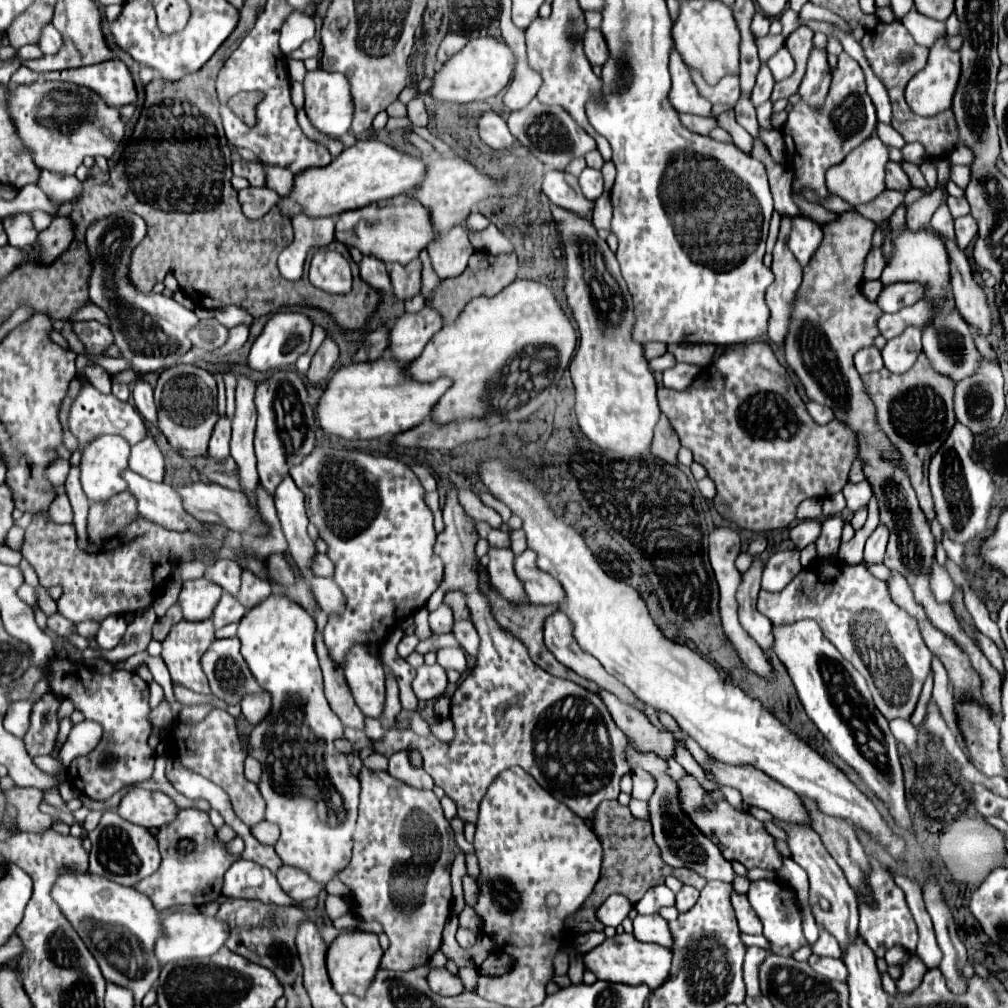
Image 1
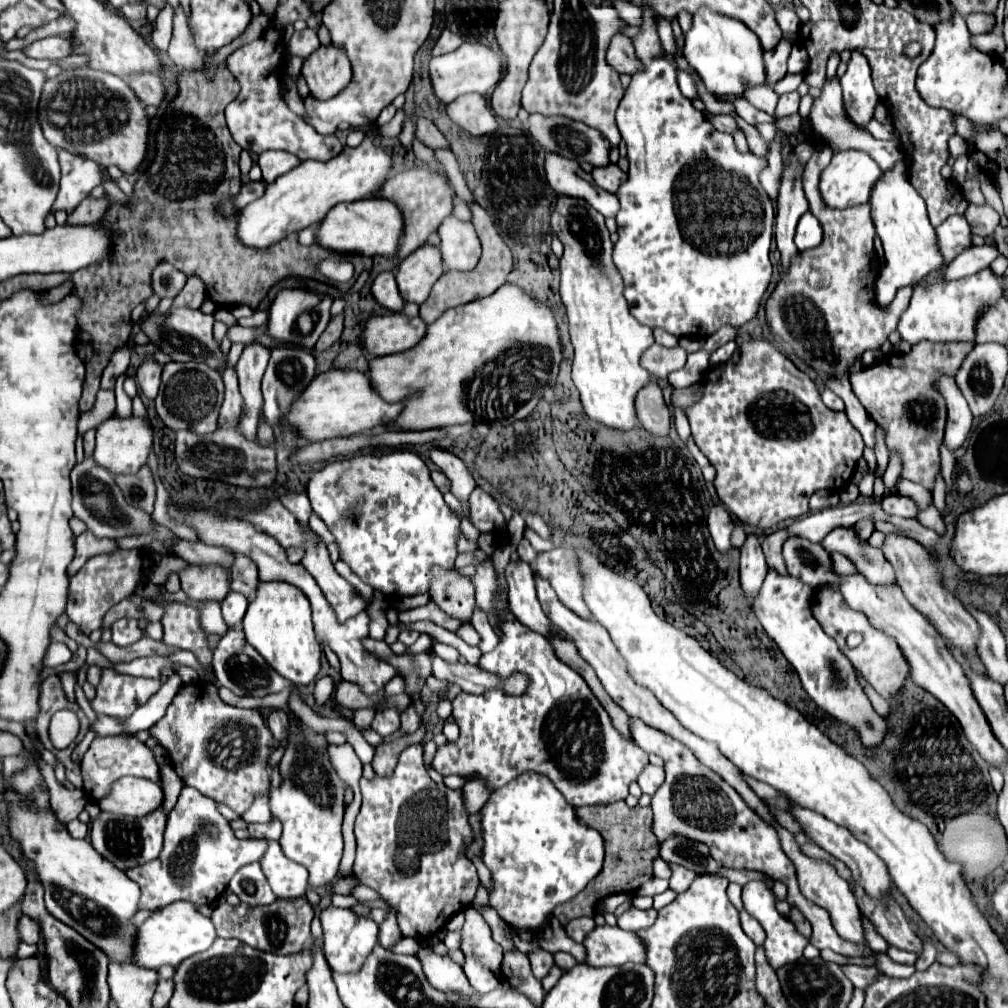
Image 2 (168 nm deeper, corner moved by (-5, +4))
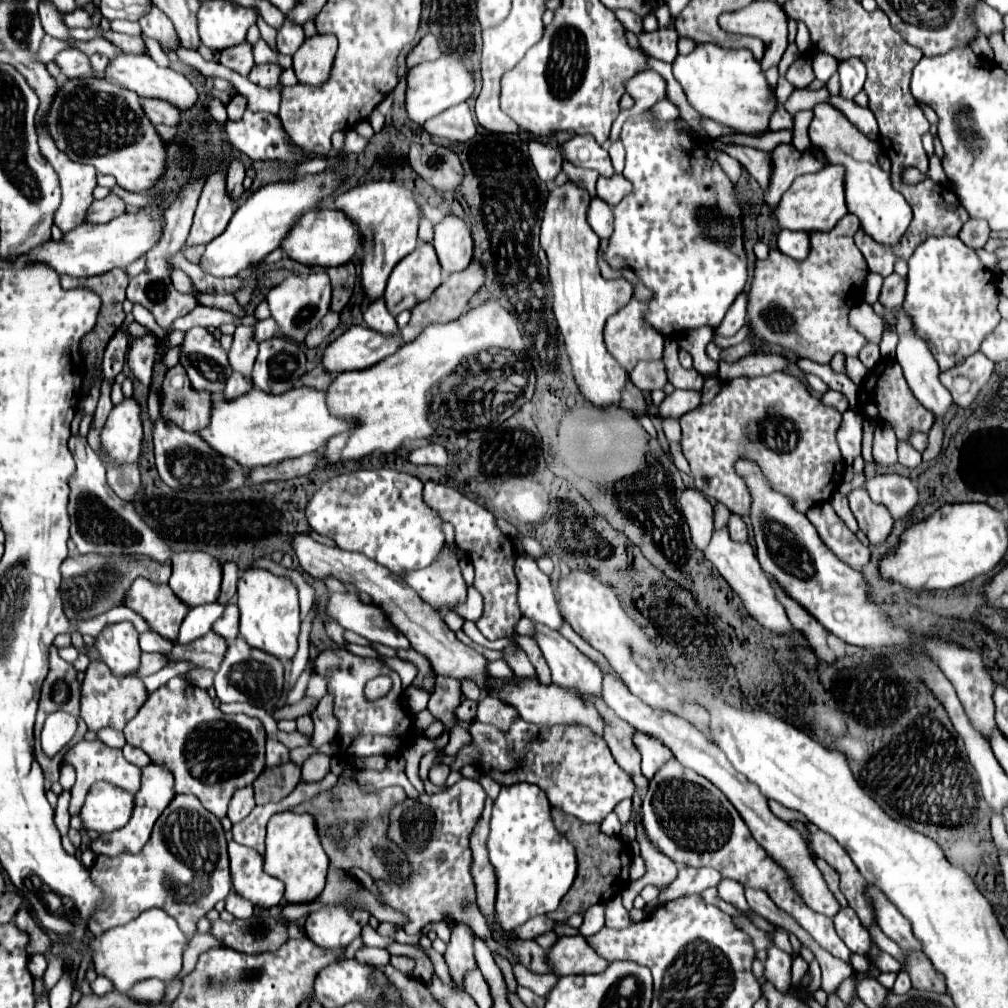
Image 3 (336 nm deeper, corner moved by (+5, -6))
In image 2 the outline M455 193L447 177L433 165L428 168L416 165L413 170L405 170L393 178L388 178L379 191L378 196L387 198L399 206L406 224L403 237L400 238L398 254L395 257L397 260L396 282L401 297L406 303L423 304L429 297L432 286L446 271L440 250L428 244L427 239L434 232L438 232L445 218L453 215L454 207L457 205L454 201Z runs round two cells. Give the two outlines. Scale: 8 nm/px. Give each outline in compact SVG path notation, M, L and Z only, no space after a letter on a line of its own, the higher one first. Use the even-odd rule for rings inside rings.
M416 165L413 170L405 170L393 178L388 178L378 196L395 202L402 210L406 224L403 237L400 238L398 254L395 257L397 261L410 256L411 252L424 246L428 242L427 239L434 232L438 232L443 220L453 215L454 207L457 205L457 202L454 201L455 193L452 184L447 181L447 177L433 165L428 168Z
M426 243L417 248L410 256L397 261L395 275L401 297L406 303L423 304L445 271L436 246Z

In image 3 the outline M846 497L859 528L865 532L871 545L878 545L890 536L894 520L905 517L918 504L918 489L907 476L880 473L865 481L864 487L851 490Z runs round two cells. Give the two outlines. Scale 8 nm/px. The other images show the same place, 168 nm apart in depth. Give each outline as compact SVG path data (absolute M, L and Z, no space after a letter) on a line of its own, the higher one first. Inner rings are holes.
M880 473L865 481L864 487L874 502L889 509L894 520L905 517L918 504L914 481L899 473Z
M865 487L851 490L848 504L859 523L859 528L865 532L871 545L883 543L890 536L894 518L889 509L870 498L869 491Z

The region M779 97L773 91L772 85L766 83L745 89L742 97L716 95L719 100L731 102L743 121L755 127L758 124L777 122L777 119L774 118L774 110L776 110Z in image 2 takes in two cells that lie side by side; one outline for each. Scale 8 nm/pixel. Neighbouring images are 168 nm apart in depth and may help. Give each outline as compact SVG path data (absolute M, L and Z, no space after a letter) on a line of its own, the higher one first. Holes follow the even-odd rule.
M764 83L745 89L742 97L753 107L774 116L774 110L776 110L780 96L773 91L772 85Z
M716 95L716 98L718 98L719 100L731 102L731 104L733 104L733 106L735 106L735 109L737 110L736 113L739 114L743 121L751 125L755 125L755 127L758 124L775 124L777 122L777 119L775 119L774 116L771 116L770 114L767 114L767 112L763 112L762 110L753 107L752 104L749 104L747 100L743 99L743 97L732 95Z

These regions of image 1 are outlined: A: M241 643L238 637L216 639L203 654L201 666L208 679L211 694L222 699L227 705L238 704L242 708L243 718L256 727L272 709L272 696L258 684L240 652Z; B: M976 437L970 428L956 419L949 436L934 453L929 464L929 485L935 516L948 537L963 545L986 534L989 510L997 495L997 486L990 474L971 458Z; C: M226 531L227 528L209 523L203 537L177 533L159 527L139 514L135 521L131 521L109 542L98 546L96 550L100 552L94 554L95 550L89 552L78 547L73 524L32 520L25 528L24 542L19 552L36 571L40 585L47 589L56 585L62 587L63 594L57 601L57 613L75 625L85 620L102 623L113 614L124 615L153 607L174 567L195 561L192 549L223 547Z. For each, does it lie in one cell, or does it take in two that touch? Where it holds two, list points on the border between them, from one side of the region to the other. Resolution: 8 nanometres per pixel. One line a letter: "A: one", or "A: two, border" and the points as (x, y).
A: two, border (265, 691), (248, 694), (239, 704)
B: one
C: one

